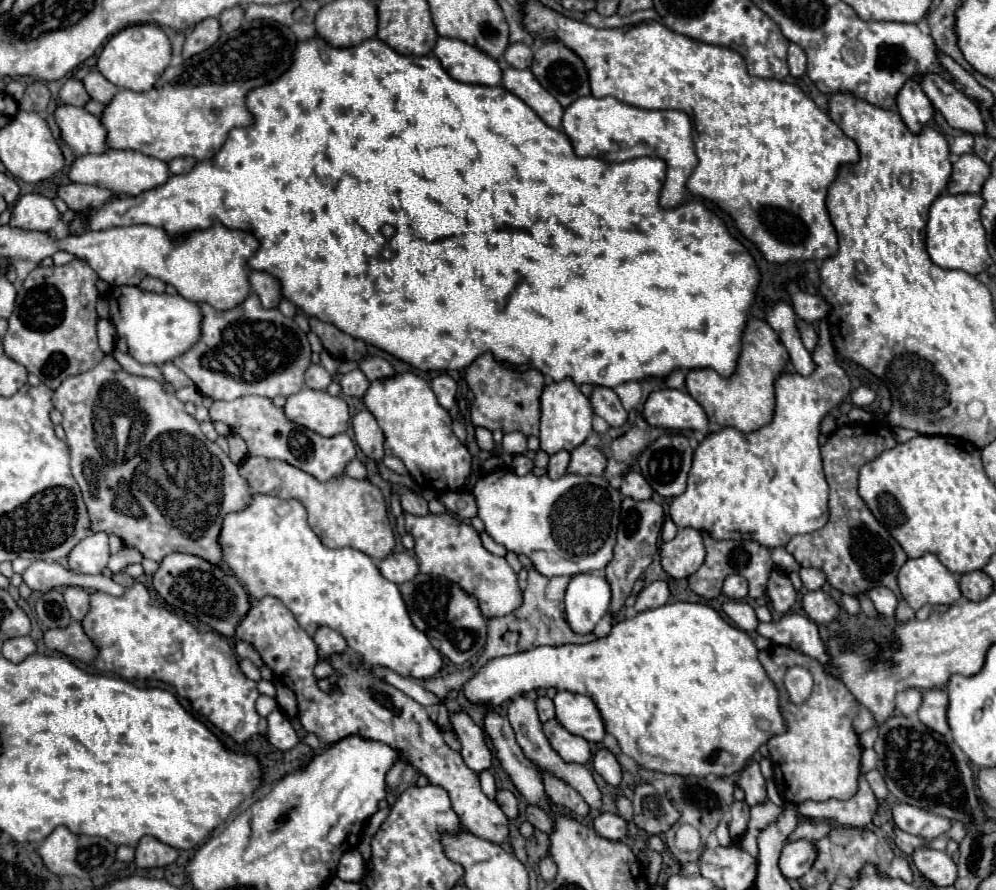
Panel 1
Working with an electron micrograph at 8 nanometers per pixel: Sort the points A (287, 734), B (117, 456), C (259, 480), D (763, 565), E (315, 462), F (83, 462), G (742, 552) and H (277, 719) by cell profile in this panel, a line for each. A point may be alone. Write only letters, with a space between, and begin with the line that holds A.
A H
B F
C
D G
E

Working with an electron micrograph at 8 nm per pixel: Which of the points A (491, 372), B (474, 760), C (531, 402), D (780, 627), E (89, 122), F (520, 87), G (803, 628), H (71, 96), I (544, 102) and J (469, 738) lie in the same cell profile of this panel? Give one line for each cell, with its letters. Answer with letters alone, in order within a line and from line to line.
A C
B J
D G
E
F I
H

